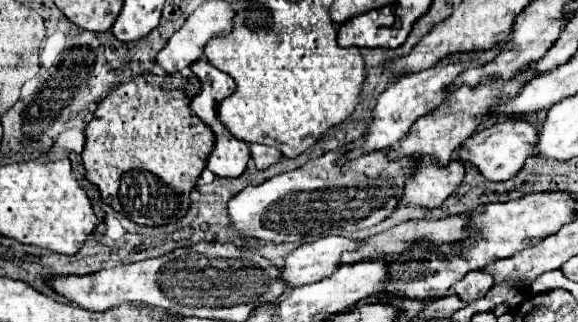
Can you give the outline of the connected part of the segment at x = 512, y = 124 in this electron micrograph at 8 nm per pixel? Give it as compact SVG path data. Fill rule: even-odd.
M510 118L506 122L496 122L490 128L476 132L466 142L462 142L460 160L474 164L488 180L504 182L514 178L522 170L526 158L534 154L536 144L538 144L538 124L528 122L524 118Z

